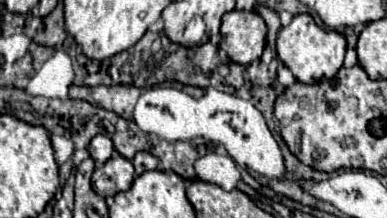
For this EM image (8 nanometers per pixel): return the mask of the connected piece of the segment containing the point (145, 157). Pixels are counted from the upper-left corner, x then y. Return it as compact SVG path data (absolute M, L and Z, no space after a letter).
M137 152L133 158L133 166L135 166L135 174L143 174L147 170L155 170L159 164L159 160L151 154L151 152Z

